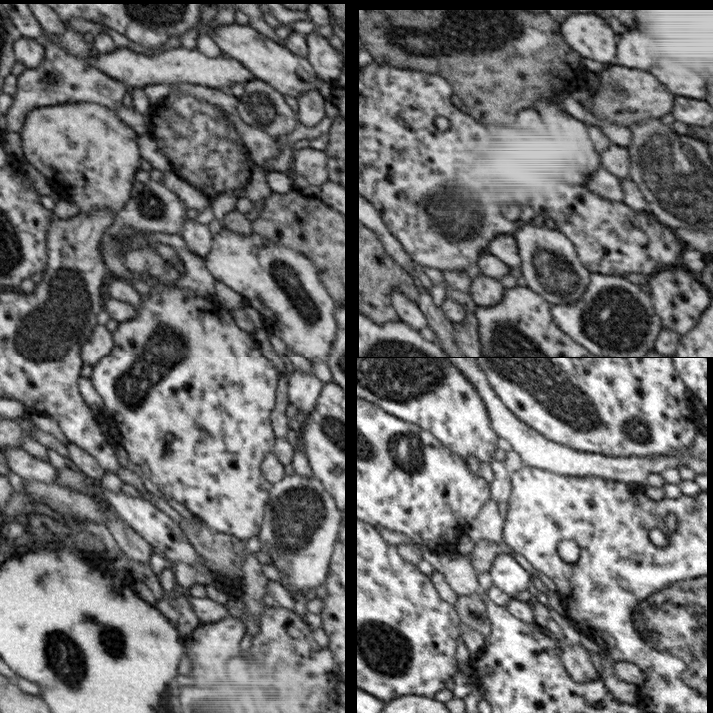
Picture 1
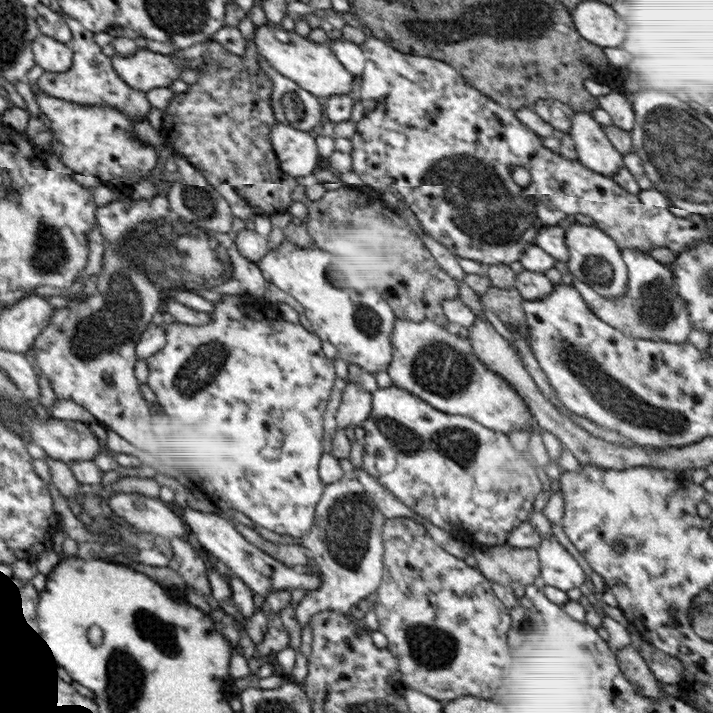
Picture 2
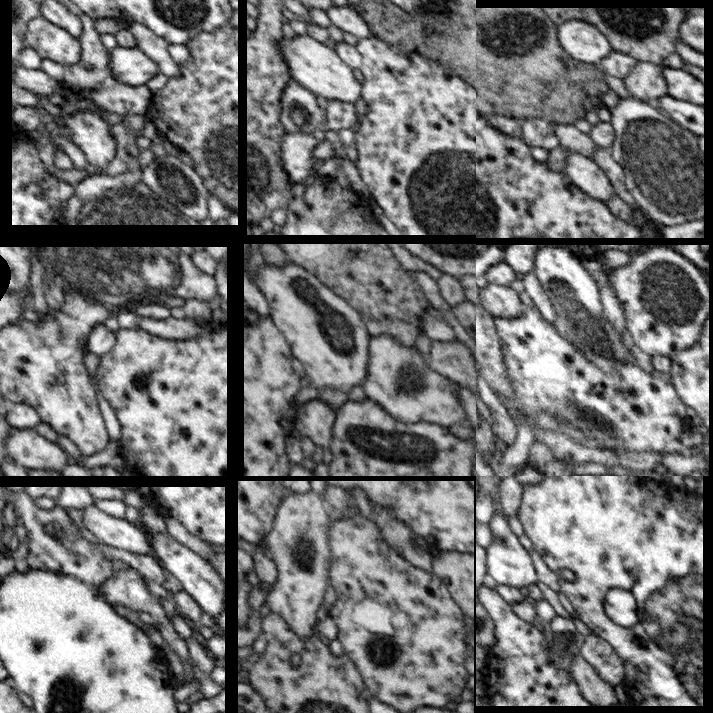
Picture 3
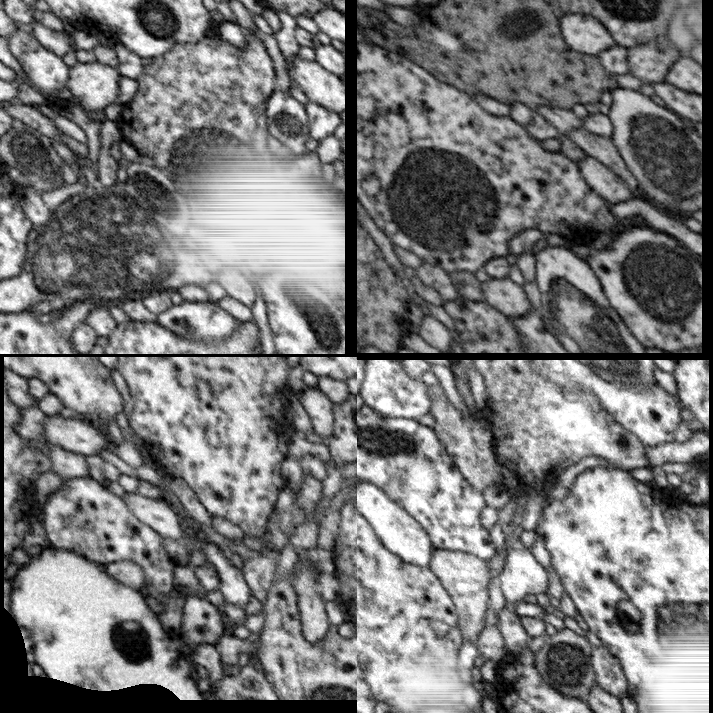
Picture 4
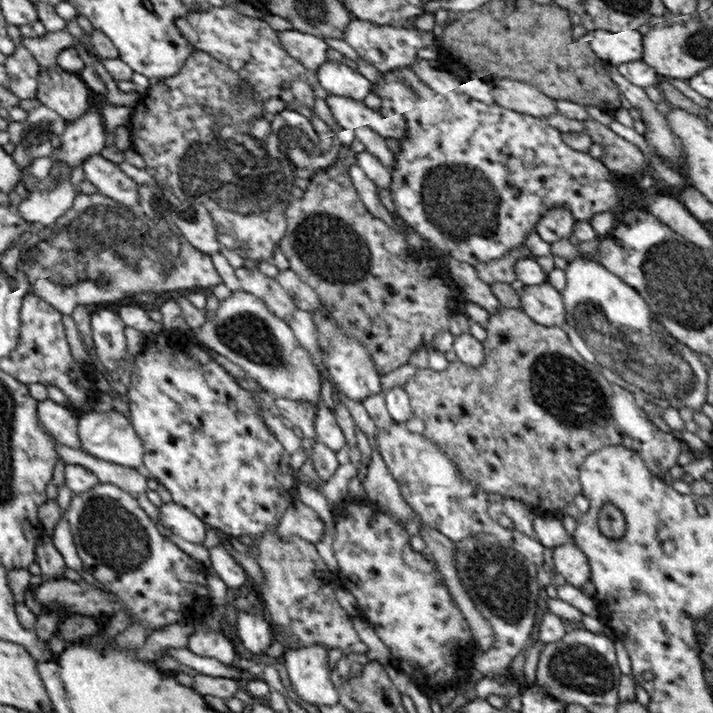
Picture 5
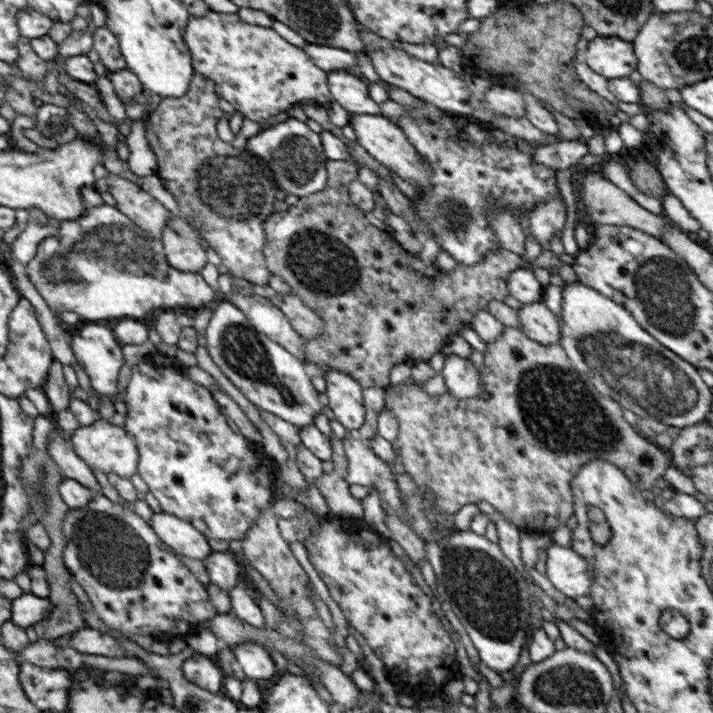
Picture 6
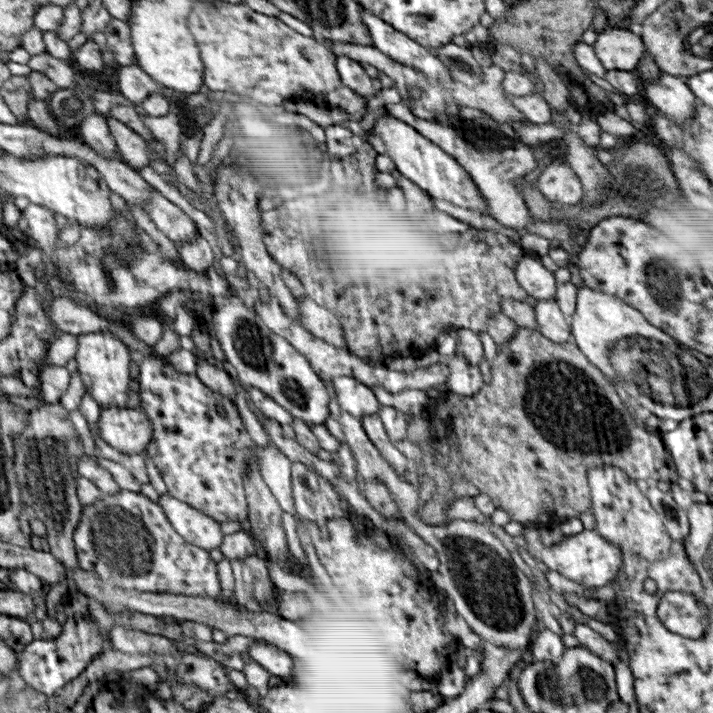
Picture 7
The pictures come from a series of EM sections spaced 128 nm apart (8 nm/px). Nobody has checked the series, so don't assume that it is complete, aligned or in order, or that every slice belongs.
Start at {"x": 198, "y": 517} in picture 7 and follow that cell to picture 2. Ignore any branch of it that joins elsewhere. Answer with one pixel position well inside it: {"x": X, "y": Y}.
{"x": 137, "y": 510}

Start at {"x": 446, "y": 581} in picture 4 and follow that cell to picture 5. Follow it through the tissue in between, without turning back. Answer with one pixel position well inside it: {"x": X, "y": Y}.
{"x": 444, "y": 550}

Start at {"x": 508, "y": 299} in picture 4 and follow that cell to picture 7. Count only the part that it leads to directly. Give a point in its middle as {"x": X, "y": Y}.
{"x": 550, "y": 320}

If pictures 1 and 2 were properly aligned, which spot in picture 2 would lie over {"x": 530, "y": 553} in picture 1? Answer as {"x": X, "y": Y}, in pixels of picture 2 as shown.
{"x": 579, "y": 548}

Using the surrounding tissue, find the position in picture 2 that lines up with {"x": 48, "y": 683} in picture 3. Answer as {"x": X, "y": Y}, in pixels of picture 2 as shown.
{"x": 105, "y": 676}

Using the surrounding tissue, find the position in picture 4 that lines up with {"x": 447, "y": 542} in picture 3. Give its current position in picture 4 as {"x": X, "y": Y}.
{"x": 444, "y": 540}

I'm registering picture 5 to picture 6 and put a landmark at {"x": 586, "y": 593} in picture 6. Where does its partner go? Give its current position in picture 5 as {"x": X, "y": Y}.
{"x": 597, "y": 580}

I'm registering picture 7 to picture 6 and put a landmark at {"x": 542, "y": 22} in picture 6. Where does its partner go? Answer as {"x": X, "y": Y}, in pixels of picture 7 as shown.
{"x": 546, "y": 13}

